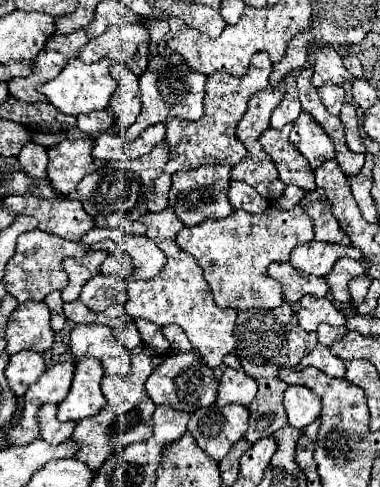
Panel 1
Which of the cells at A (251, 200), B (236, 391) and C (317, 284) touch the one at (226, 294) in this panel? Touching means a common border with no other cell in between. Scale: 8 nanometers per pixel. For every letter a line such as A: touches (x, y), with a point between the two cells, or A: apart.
A: touches (251, 212)
B: apart
C: touches (276, 279)

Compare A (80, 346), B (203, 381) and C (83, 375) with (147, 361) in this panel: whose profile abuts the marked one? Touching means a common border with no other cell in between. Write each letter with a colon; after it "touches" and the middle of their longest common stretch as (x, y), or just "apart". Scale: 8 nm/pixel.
A: touches (128, 371)
B: touches (148, 377)
C: touches (102, 407)

